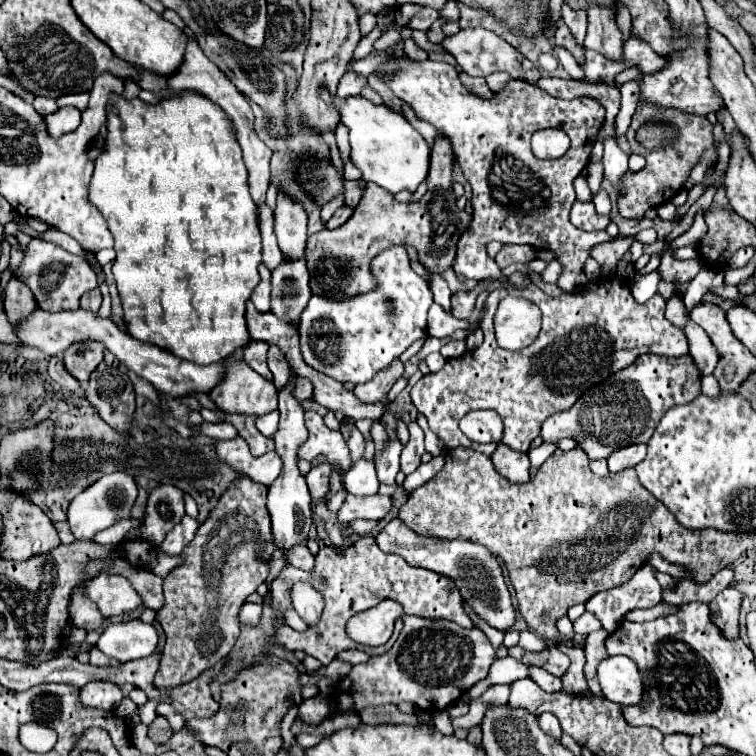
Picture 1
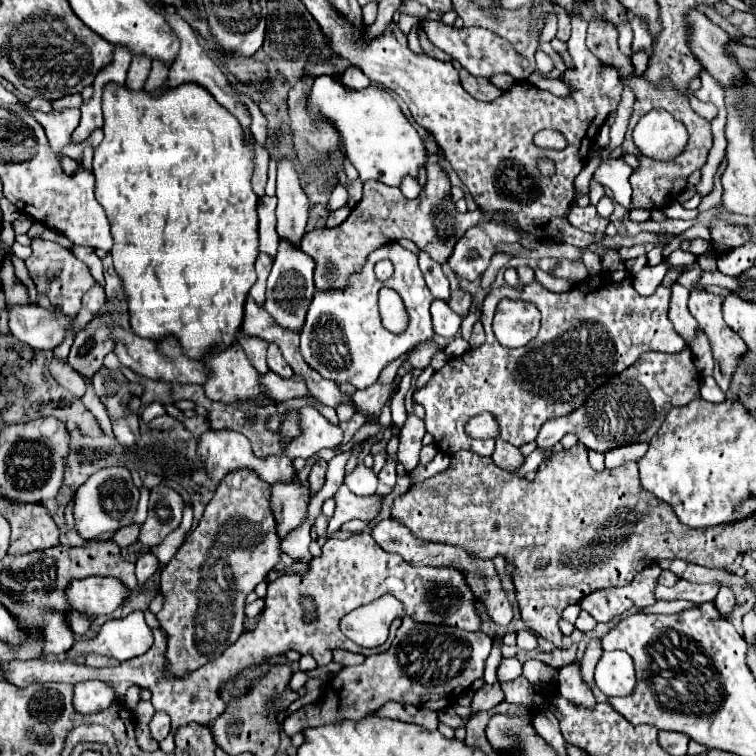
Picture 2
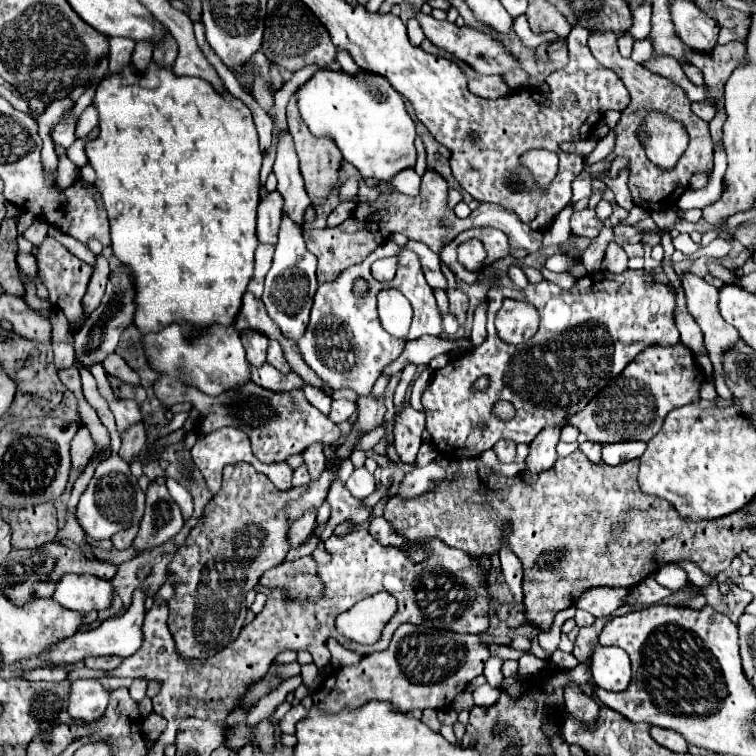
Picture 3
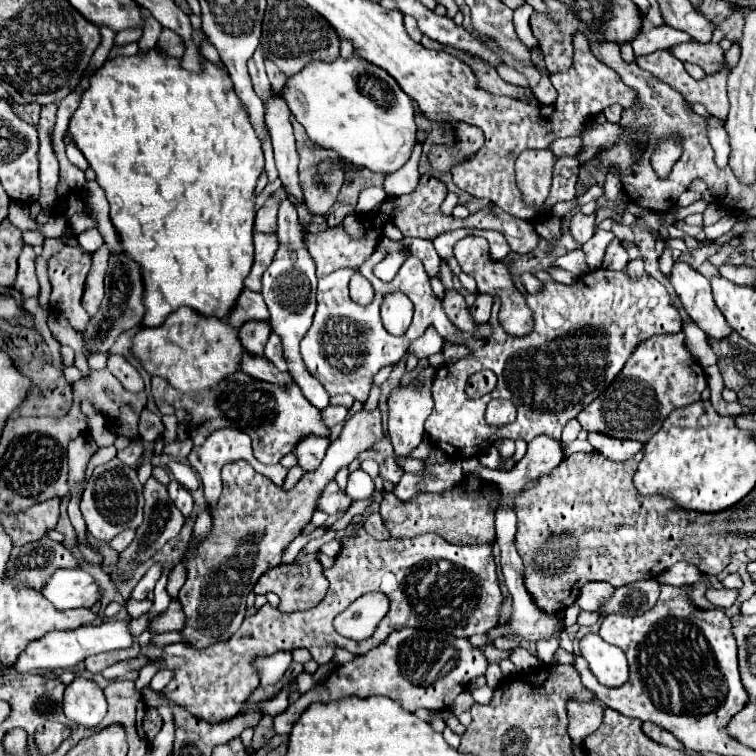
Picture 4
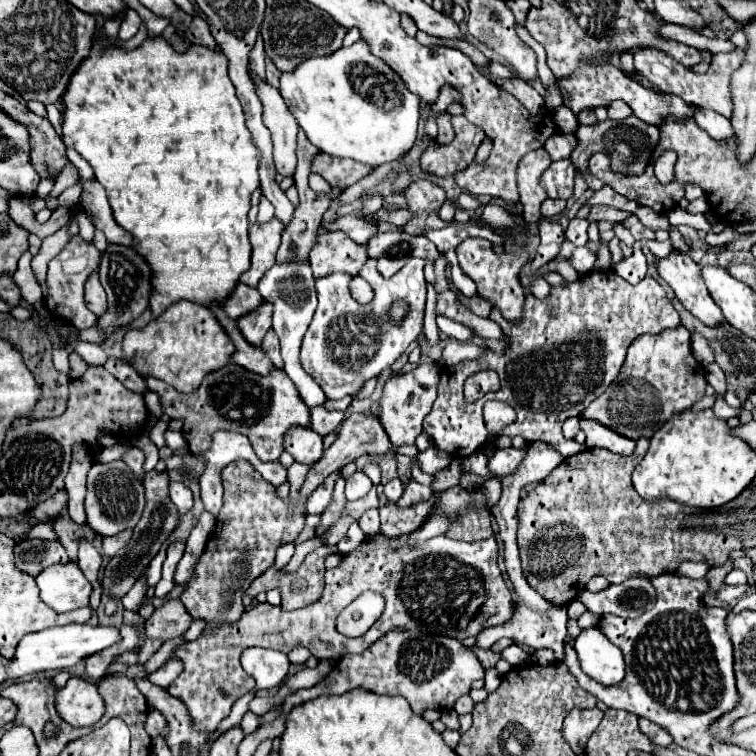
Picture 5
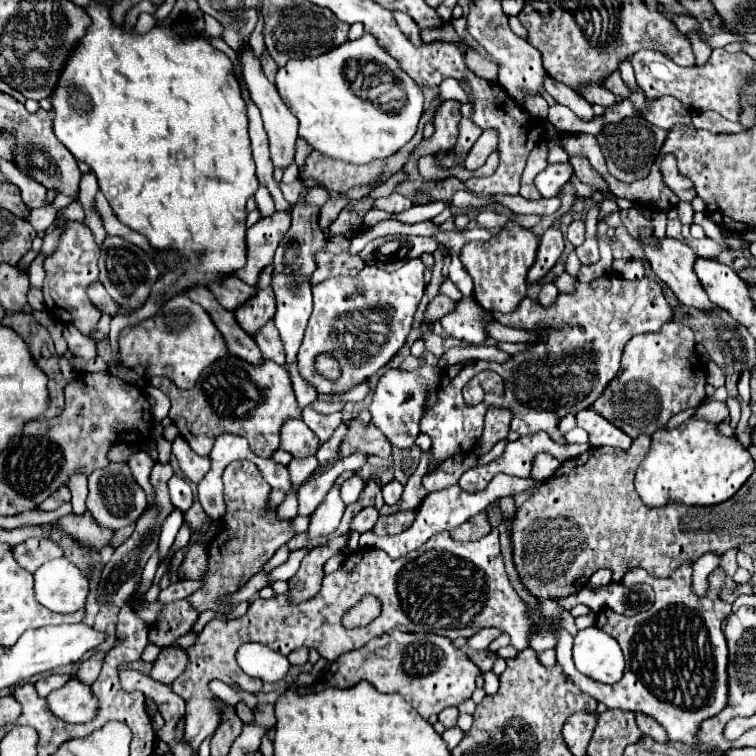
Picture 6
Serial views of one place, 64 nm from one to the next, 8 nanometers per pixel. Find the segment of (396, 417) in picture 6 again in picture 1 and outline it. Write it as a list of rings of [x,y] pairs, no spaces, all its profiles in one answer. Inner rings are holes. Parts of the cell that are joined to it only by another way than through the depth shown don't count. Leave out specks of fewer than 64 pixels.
[[[412,420],[408,424],[408,430],[410,430],[410,440],[408,440],[408,444],[404,444],[404,450],[400,456],[404,474],[412,474],[418,468],[420,458],[424,454],[424,430],[418,426],[416,420]]]

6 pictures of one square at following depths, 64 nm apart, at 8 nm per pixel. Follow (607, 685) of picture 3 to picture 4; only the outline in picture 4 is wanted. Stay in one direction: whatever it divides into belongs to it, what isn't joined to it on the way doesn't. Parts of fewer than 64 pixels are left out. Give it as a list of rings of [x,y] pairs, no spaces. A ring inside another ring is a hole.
[[[586,634],[580,640],[580,654],[586,658],[588,668],[600,684],[616,688],[628,680],[628,662],[624,652],[604,642],[598,634]]]

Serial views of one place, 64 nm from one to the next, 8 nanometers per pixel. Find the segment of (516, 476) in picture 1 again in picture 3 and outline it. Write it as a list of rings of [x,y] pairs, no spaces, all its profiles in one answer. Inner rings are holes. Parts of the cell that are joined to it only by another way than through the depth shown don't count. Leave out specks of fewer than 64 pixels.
[[[500,440],[500,442],[494,444],[494,452],[498,454],[500,462],[514,462],[516,444],[512,440]]]

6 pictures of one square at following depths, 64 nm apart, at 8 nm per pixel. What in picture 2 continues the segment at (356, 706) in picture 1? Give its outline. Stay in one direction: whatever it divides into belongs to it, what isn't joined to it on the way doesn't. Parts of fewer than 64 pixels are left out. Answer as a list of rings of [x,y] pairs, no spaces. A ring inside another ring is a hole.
[[[404,616],[396,638],[386,652],[372,654],[358,666],[342,668],[338,678],[334,678],[330,684],[330,694],[324,694],[318,704],[304,706],[290,714],[282,724],[284,732],[294,736],[296,732],[310,726],[320,726],[344,718],[360,720],[368,712],[384,706],[388,700],[394,700],[402,706],[412,704],[416,708],[430,708],[438,712],[454,704],[458,694],[468,690],[476,678],[482,678],[490,648],[492,638],[484,632],[464,632],[448,626],[418,624]]]

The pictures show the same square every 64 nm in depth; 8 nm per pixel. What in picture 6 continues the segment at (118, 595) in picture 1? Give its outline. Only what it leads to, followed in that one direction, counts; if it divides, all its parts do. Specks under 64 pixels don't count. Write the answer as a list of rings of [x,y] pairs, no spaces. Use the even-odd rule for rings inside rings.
[[[66,558],[46,562],[34,572],[36,600],[52,612],[68,614],[84,608],[88,580]]]

